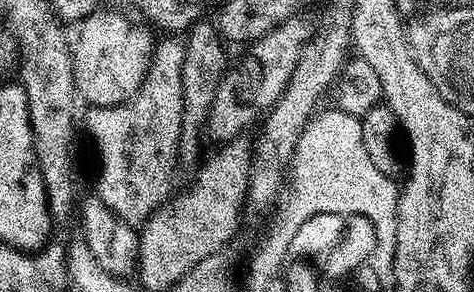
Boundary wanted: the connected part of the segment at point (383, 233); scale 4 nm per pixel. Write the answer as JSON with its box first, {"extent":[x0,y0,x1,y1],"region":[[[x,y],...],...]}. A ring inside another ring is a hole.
{"extent":[288,108,399,265],"region":[[[337,108],[319,109],[303,128],[296,144],[292,165],[288,170],[288,193],[290,194],[290,214],[310,214],[310,210],[338,210],[347,216],[366,217],[373,224],[377,236],[383,237],[378,255],[373,257],[373,265],[386,262],[393,248],[389,245],[390,232],[395,222],[390,222],[398,211],[399,187],[394,187],[395,179],[380,172],[364,149],[362,119]]]}

